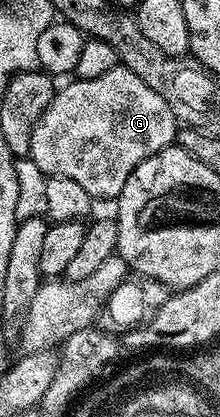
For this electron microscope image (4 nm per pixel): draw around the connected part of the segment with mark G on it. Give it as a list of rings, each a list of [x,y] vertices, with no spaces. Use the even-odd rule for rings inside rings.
[[[123,65],[110,69],[110,73],[102,73],[102,77],[89,79],[73,78],[65,87],[61,86],[56,96],[50,101],[46,113],[34,125],[34,133],[30,137],[30,158],[38,169],[51,177],[70,177],[77,185],[82,185],[86,193],[94,197],[112,195],[118,197],[126,185],[126,181],[137,174],[136,170],[148,158],[159,156],[176,143],[178,120],[174,109],[138,77],[138,73],[130,73]]]

